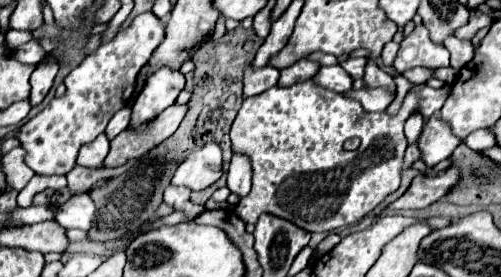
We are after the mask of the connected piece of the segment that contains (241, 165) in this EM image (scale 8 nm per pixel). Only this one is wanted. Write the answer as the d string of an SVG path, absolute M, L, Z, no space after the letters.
M234 152L228 168L228 188L240 196L246 196L250 192L250 180L252 180L250 158L244 152Z

